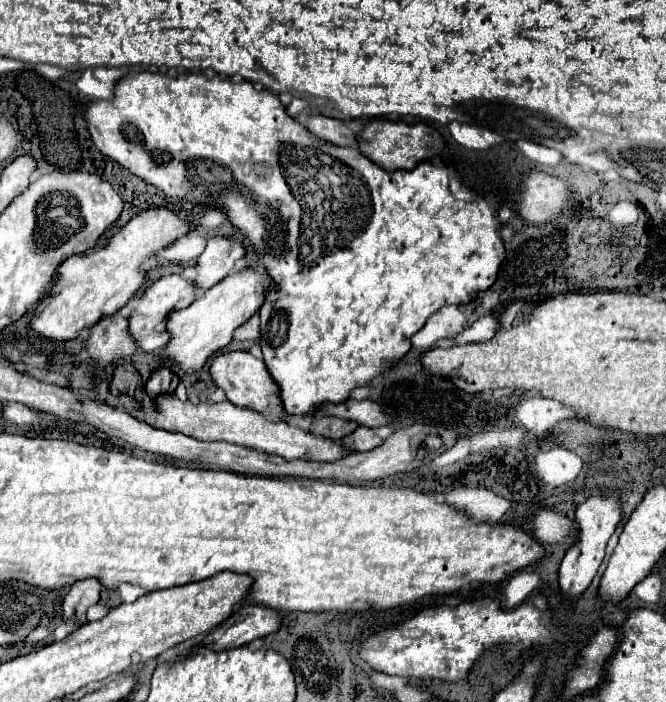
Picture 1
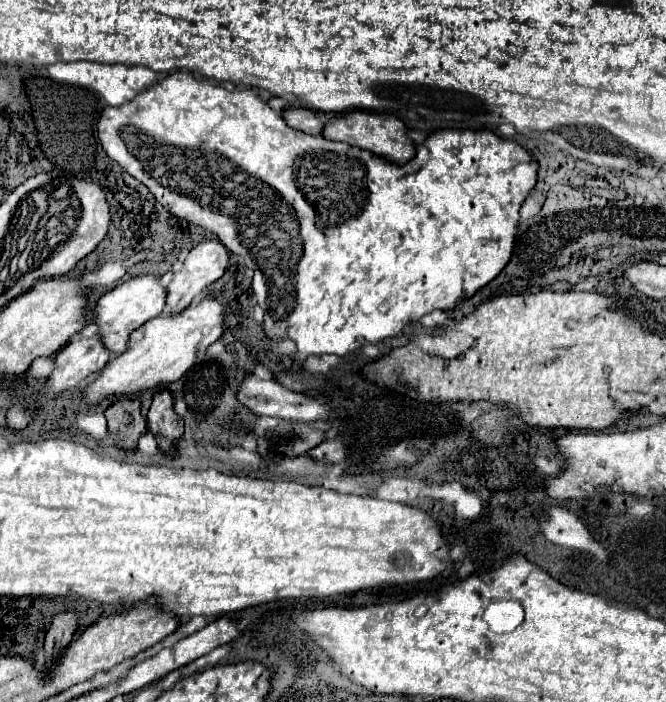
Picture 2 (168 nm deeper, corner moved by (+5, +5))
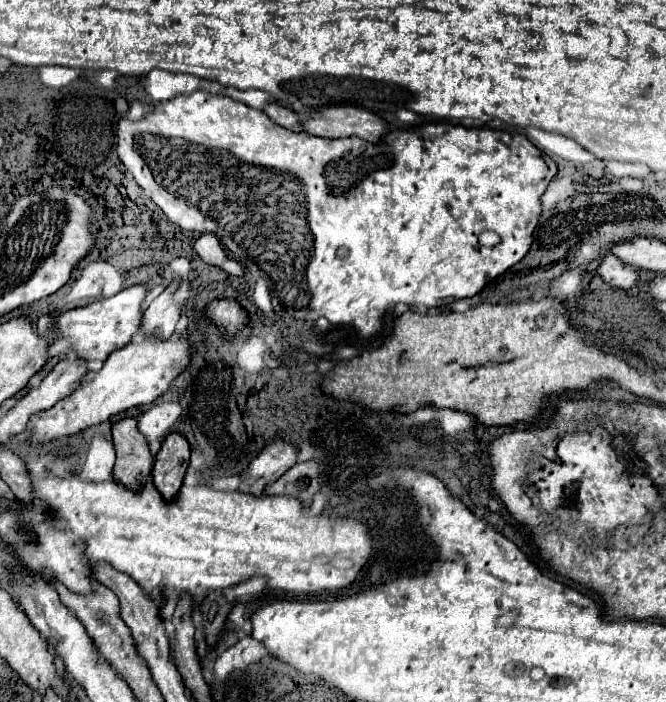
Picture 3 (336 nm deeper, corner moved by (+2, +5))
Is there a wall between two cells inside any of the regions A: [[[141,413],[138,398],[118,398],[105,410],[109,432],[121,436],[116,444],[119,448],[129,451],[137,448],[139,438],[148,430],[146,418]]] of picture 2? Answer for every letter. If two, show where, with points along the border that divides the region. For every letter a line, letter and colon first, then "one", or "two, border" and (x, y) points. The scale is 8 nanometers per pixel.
A: one

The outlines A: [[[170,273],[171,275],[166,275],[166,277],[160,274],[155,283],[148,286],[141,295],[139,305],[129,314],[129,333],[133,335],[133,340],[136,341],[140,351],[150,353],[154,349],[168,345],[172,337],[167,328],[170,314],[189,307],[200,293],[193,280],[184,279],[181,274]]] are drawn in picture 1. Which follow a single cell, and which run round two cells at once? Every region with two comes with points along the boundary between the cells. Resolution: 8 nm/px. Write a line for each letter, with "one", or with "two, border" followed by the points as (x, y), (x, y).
A: one

